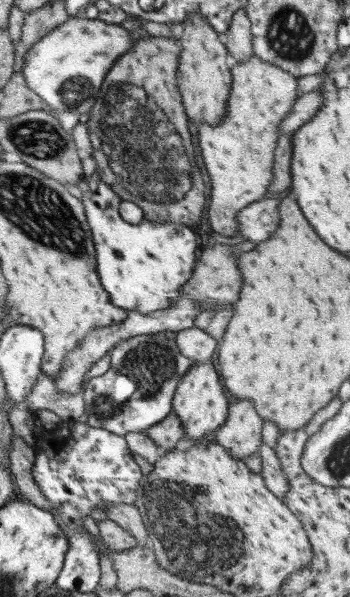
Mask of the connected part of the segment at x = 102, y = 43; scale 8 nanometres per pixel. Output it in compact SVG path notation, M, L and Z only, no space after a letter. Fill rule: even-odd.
M82 17L67 18L59 27L51 30L45 37L38 39L26 51L21 73L26 86L38 97L42 98L52 109L70 111L80 115L86 113L99 97L102 80L112 65L126 53L135 42L137 32L129 32L121 25L108 25L102 21L83 19Z

